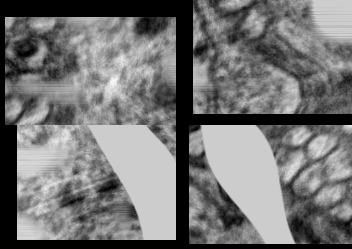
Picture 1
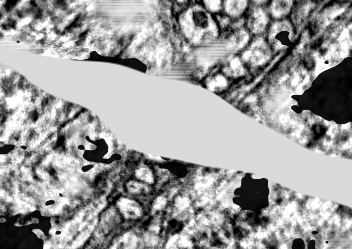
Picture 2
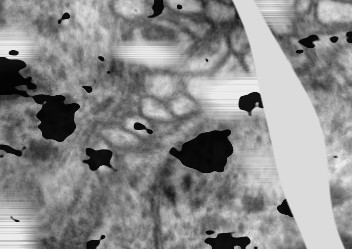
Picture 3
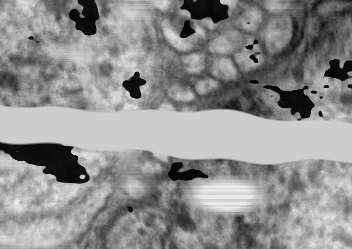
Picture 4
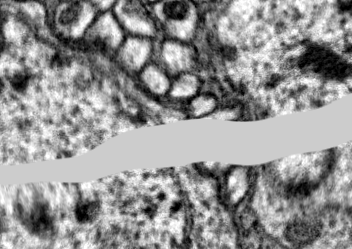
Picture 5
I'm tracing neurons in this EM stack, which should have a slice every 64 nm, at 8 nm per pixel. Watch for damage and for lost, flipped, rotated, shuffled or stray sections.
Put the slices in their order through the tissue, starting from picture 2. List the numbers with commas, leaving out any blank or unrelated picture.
2, 4, 1, 3, 5

